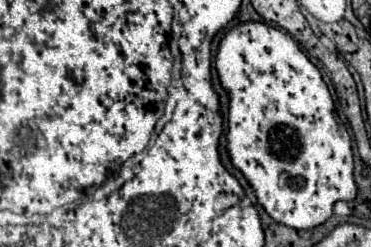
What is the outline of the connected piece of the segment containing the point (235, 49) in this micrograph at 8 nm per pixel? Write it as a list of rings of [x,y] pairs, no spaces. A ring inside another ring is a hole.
[[[257,21],[235,25],[219,43],[215,69],[229,97],[229,127],[225,135],[229,159],[245,175],[259,205],[263,205],[273,221],[293,229],[313,229],[331,217],[335,201],[355,199],[351,137],[333,113],[335,103],[319,69],[305,57],[287,31]]]

